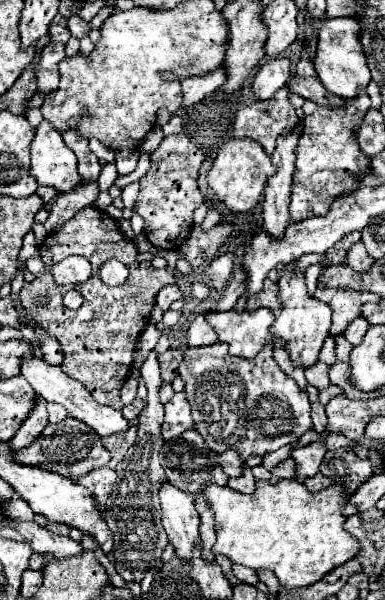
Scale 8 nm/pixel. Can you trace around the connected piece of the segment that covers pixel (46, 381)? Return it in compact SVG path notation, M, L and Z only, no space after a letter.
M32 358L32 360L24 360L24 366L22 366L22 376L28 380L28 384L48 402L58 402L62 404L68 414L84 424L88 424L98 436L112 436L112 434L118 434L122 430L128 428L128 420L122 416L120 410L114 410L110 406L100 406L98 402L94 402L94 398L90 396L90 392L74 378L70 378L68 374L62 372L62 368L58 366L50 366L46 364L42 358Z

